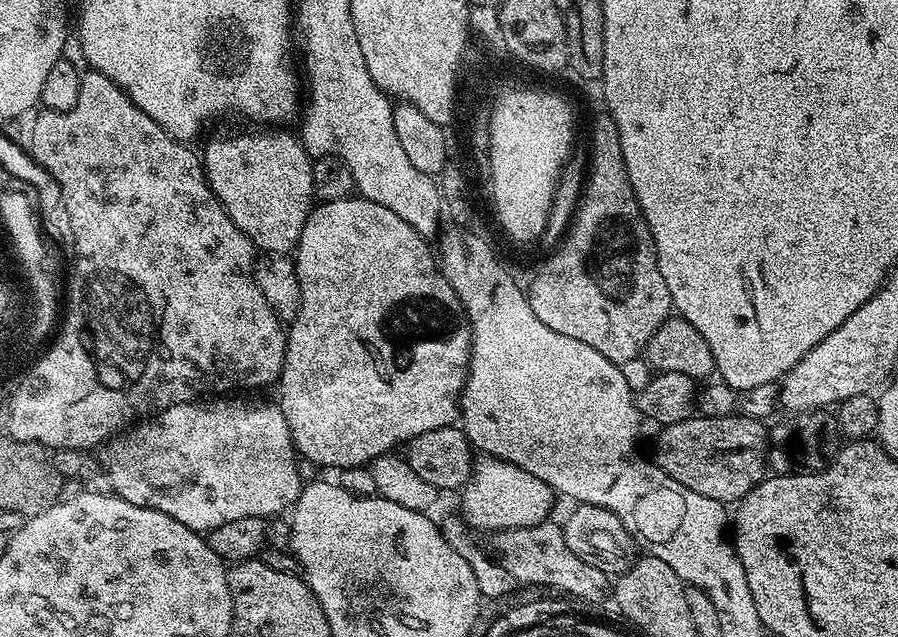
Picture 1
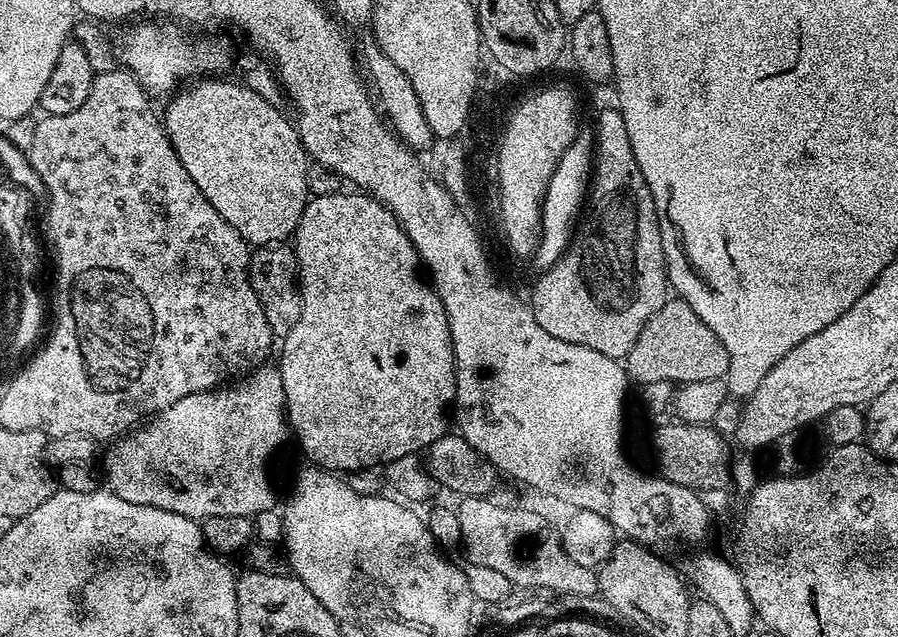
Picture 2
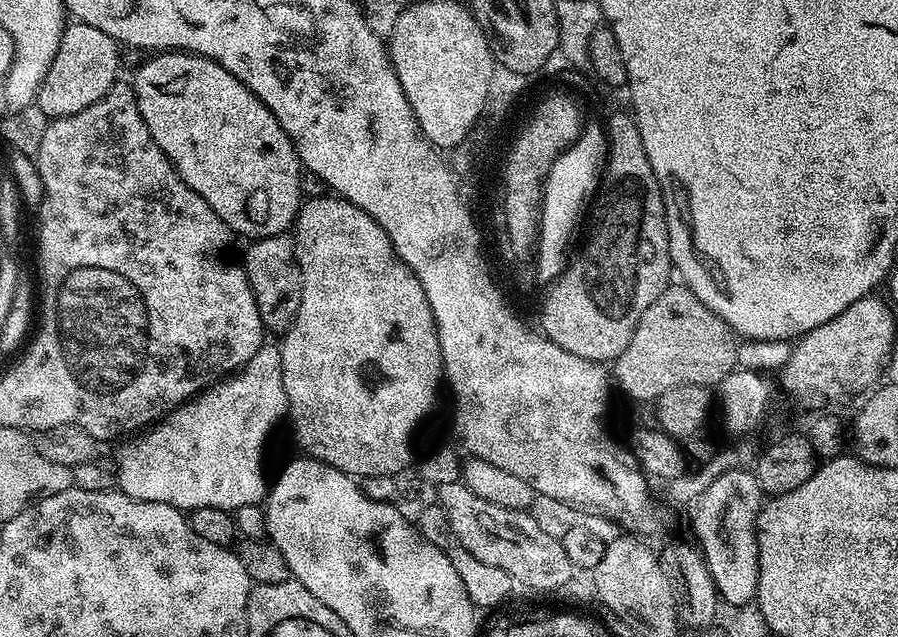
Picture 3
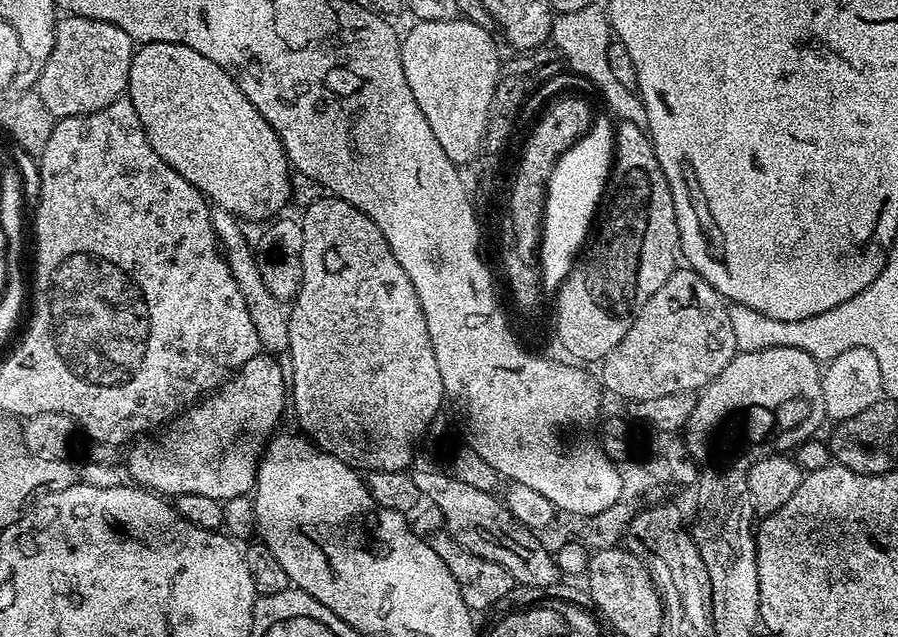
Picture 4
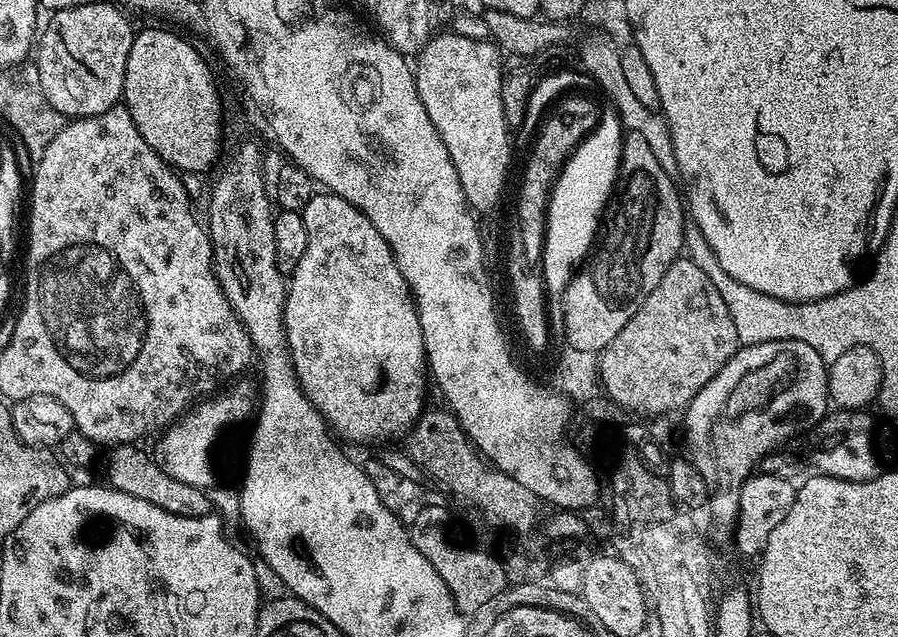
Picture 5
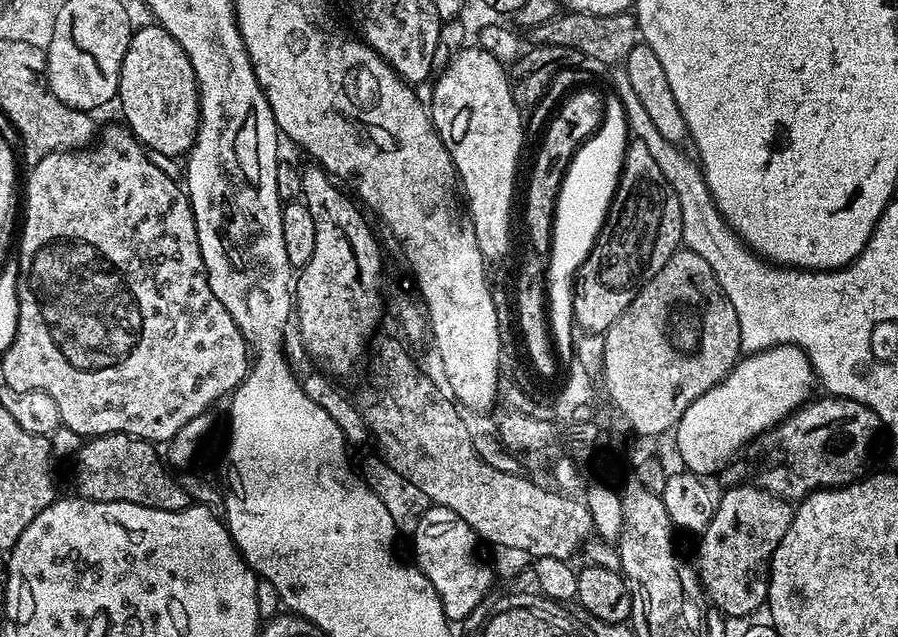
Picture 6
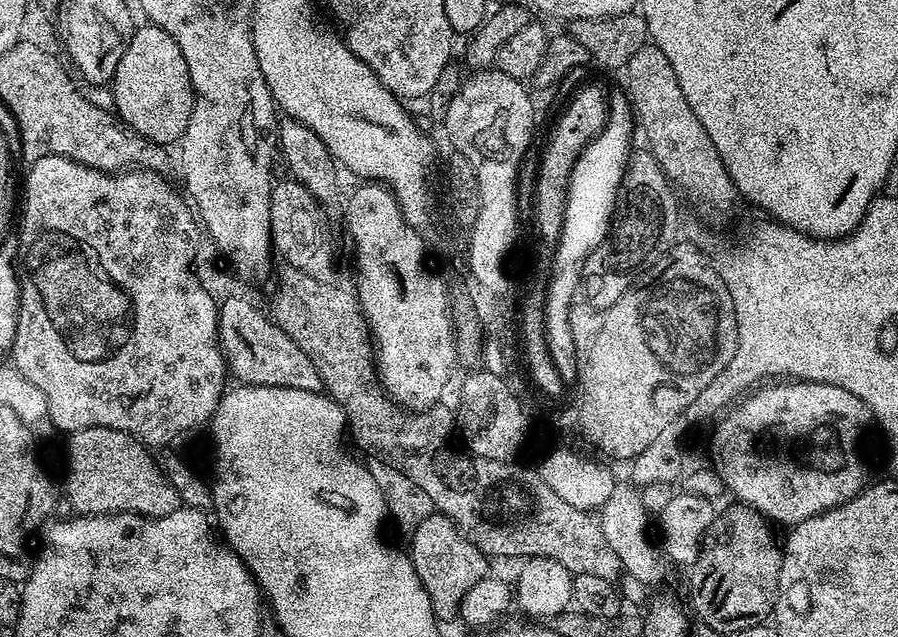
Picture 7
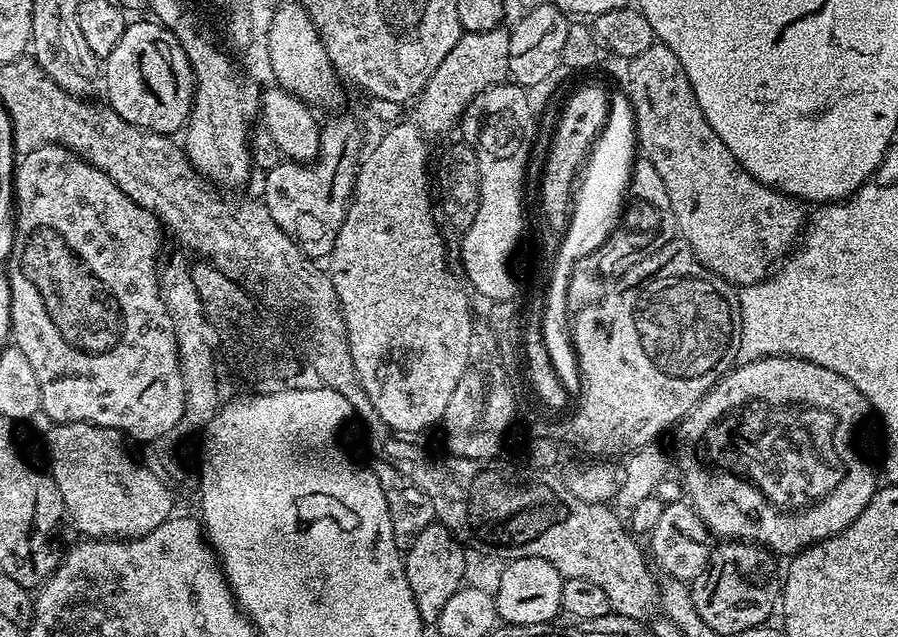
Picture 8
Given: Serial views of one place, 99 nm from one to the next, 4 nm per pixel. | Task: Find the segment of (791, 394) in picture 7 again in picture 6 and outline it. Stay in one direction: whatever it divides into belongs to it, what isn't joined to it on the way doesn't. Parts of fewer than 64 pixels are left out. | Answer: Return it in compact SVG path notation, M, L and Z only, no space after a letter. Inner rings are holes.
M825 395L823 399L813 399L793 412L778 427L770 428L756 437L750 451L756 455L756 464L760 467L759 487L775 492L789 502L799 502L821 488L843 488L846 484L855 484L865 475L868 447L872 444L872 435L875 434L876 428L881 427L879 418L865 404L856 400L829 395Z

